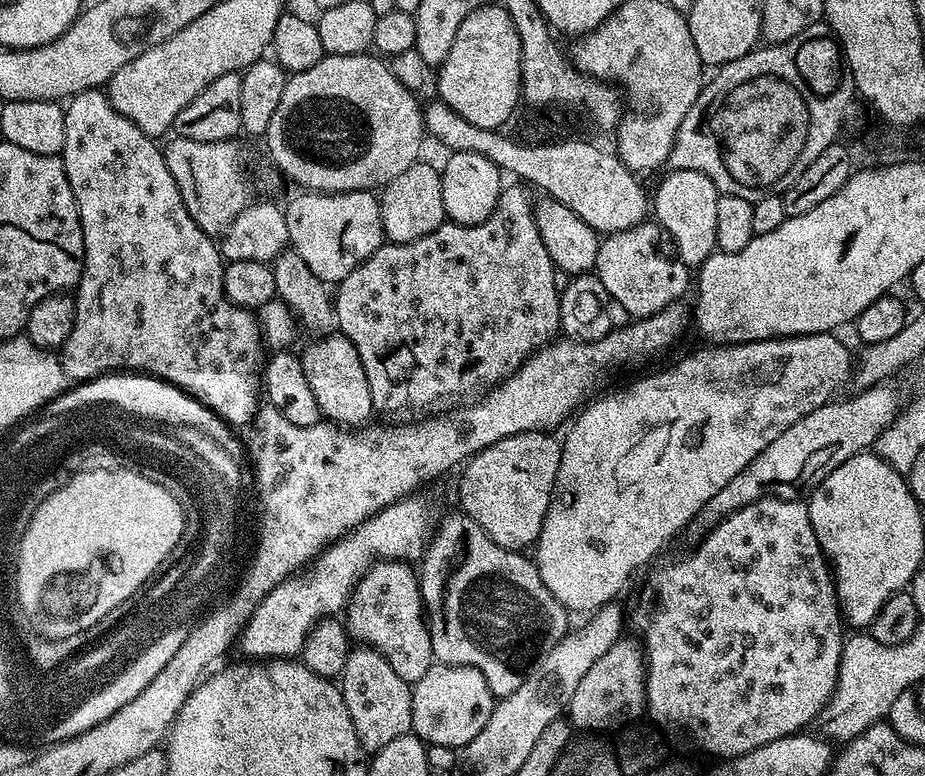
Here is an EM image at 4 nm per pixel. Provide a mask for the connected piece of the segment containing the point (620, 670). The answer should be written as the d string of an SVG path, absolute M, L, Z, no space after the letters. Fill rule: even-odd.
M621 638L586 670L582 682L578 682L578 690L570 698L566 709L567 719L573 729L588 732L593 728L596 732L604 732L607 728L619 729L629 722L636 722L646 712L646 690L644 689L643 647L635 639ZM633 640L633 641L632 641ZM628 720L628 721L627 721ZM620 724L620 725L619 725Z

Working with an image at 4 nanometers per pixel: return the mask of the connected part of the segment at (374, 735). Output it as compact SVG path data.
M356 646L349 651L346 666L339 674L338 687L365 753L374 754L382 746L390 746L394 738L412 732L412 689L373 648Z

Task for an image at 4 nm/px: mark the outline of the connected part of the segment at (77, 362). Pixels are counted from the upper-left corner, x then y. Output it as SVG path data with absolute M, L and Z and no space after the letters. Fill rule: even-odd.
M91 88L79 92L71 97L64 108L66 122L66 142L62 159L66 166L66 178L70 178L70 190L74 190L74 198L80 206L80 221L84 235L84 269L80 275L80 282L74 289L76 313L74 326L66 338L64 347L59 349L60 371L72 382L92 381L105 374L115 373L117 370L135 370L140 374L159 377L176 385L183 392L197 400L219 418L226 425L251 424L256 409L262 404L262 365L266 360L266 345L260 338L260 325L257 317L249 309L239 308L231 304L224 293L224 265L226 263L217 241L207 236L190 218L190 210L182 202L182 194L174 182L174 174L170 174L170 166L166 166L166 158L161 145L153 137L148 136L130 118L118 114L109 102L107 95L100 88Z

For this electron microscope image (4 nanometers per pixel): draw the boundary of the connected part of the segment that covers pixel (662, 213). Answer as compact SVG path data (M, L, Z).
M671 169L669 176L661 182L654 192L654 216L667 239L674 245L679 263L699 266L706 258L717 251L716 235L718 234L717 211L718 198L721 193L716 191L714 182L706 178L698 170Z

